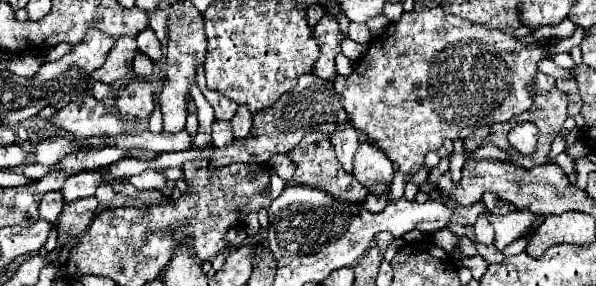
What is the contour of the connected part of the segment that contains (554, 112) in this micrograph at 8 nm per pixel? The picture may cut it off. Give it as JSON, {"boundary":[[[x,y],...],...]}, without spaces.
{"boundary":[[[539,73],[537,79],[539,95],[535,99],[535,107],[515,117],[515,121],[533,121],[539,127],[539,165],[547,163],[551,153],[551,143],[559,135],[563,121],[567,119],[567,93],[555,87],[555,79]]]}

